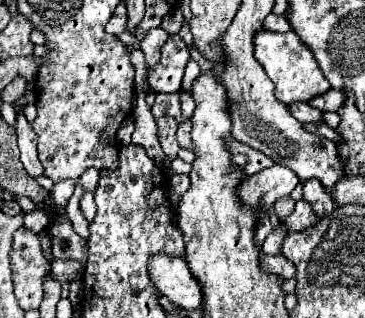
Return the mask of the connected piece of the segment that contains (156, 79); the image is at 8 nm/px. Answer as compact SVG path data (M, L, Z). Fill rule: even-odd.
M170 35L162 45L162 59L148 73L148 85L158 93L176 93L182 89L182 77L190 59L188 45L178 37Z

